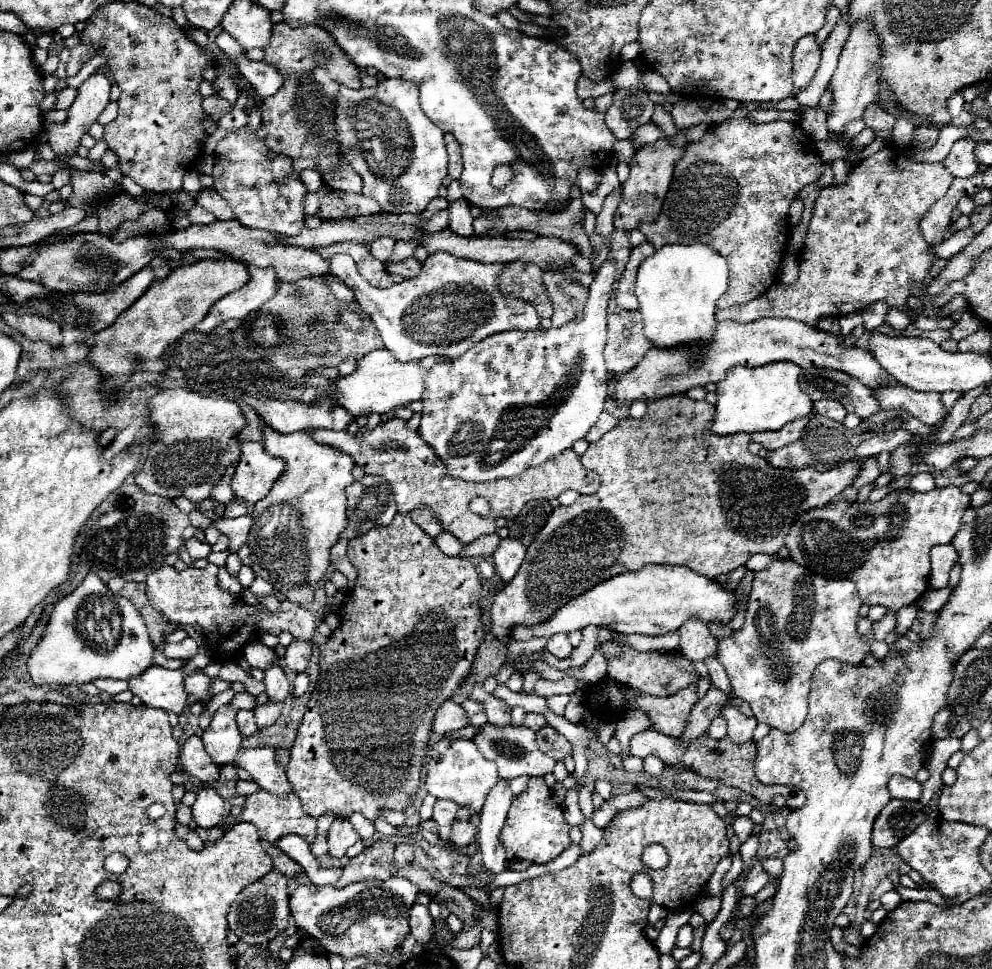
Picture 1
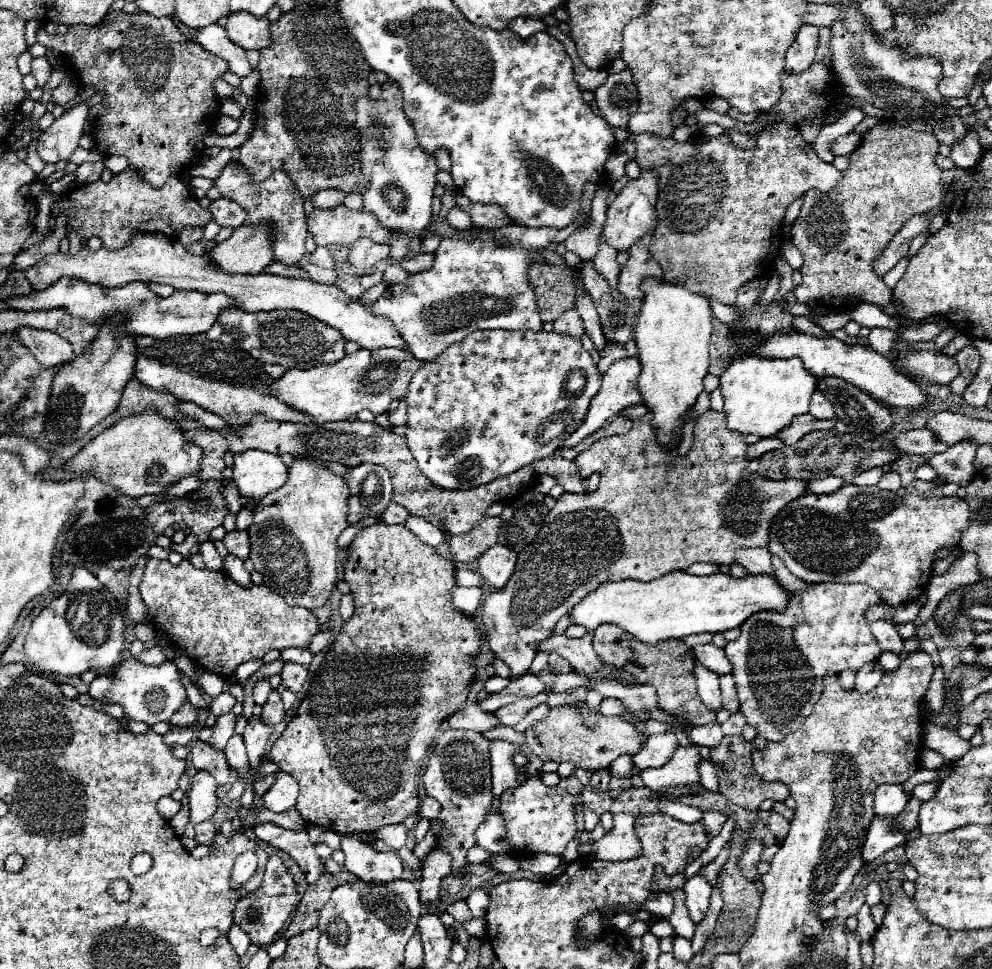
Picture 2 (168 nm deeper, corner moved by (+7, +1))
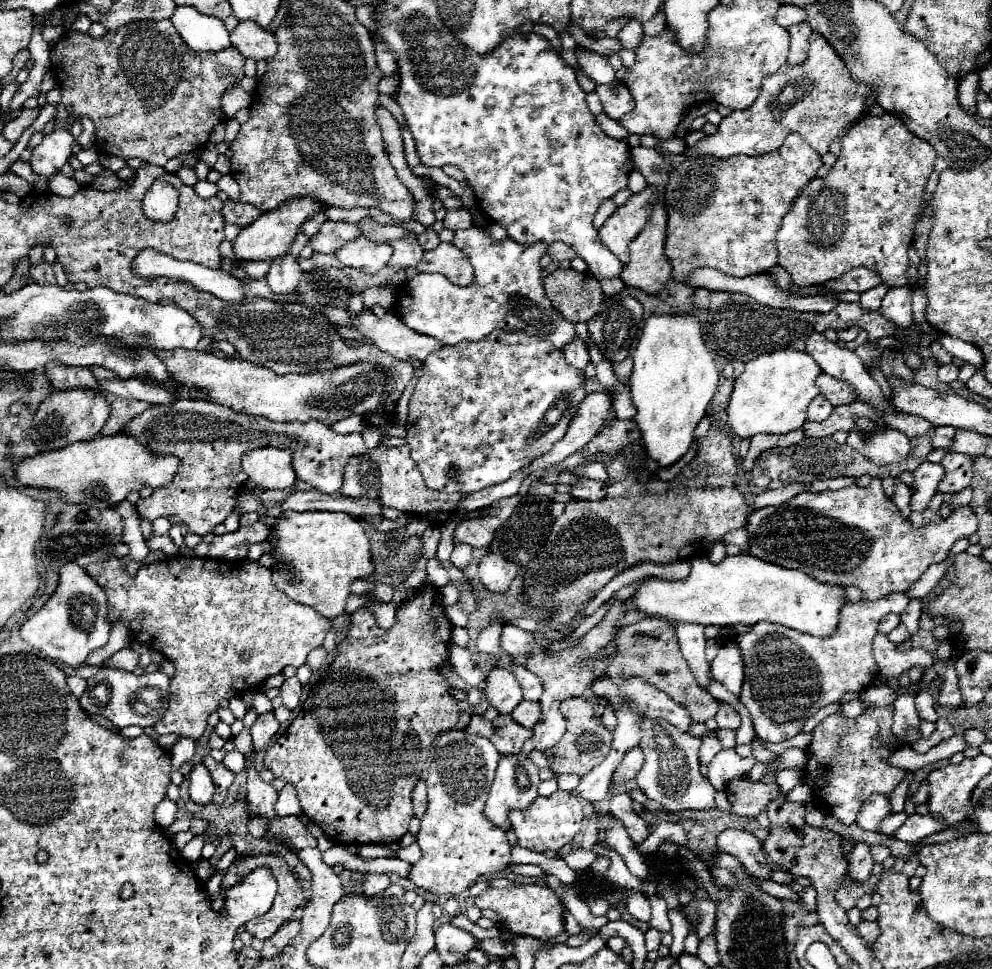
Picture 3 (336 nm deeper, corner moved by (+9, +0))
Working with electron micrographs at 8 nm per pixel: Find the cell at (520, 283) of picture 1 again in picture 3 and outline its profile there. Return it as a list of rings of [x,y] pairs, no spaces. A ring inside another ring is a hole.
[[[554,270],[544,282],[546,298],[570,322],[588,322],[604,304],[600,282],[592,274],[568,270]]]

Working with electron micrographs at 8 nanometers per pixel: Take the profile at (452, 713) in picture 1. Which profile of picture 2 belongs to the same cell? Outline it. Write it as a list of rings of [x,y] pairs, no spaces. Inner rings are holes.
[[[468,705],[464,711],[452,713],[450,717],[446,717],[446,723],[452,729],[470,729],[470,731],[486,731],[494,725],[500,725],[492,713],[482,711],[478,705]]]

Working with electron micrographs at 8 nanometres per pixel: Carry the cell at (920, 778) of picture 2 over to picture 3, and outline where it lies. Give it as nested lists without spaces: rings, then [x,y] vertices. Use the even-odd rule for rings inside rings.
[[[905,811],[900,813],[892,813],[888,815],[881,823],[879,832],[888,836],[894,832],[907,820],[908,815]]]

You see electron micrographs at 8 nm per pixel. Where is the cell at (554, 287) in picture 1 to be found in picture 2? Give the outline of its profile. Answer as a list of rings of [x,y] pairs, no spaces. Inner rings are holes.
[[[568,309],[566,313],[562,313],[554,321],[554,331],[556,333],[570,333],[574,337],[580,337],[584,333],[584,325],[582,325],[582,319],[578,317],[578,311],[576,309]]]

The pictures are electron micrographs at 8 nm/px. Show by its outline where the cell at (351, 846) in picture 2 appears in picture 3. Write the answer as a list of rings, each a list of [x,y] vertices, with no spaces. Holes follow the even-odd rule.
[[[364,874],[364,880],[360,884],[360,892],[366,898],[372,898],[376,894],[382,894],[390,886],[388,874]]]

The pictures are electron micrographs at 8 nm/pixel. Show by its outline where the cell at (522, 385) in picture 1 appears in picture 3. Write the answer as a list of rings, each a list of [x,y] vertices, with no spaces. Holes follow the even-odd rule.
[[[492,332],[492,336],[480,342],[444,346],[426,358],[418,374],[418,384],[410,400],[406,442],[412,448],[412,458],[418,464],[426,484],[440,492],[470,494],[508,480],[516,470],[526,468],[532,460],[546,454],[552,444],[564,436],[566,426],[574,416],[570,406],[572,400],[580,394],[586,398],[584,380],[578,376],[576,368],[564,362],[564,354],[550,342],[524,332]],[[560,400],[568,404],[564,416],[548,432],[536,436],[536,428],[546,410],[556,406]]]

